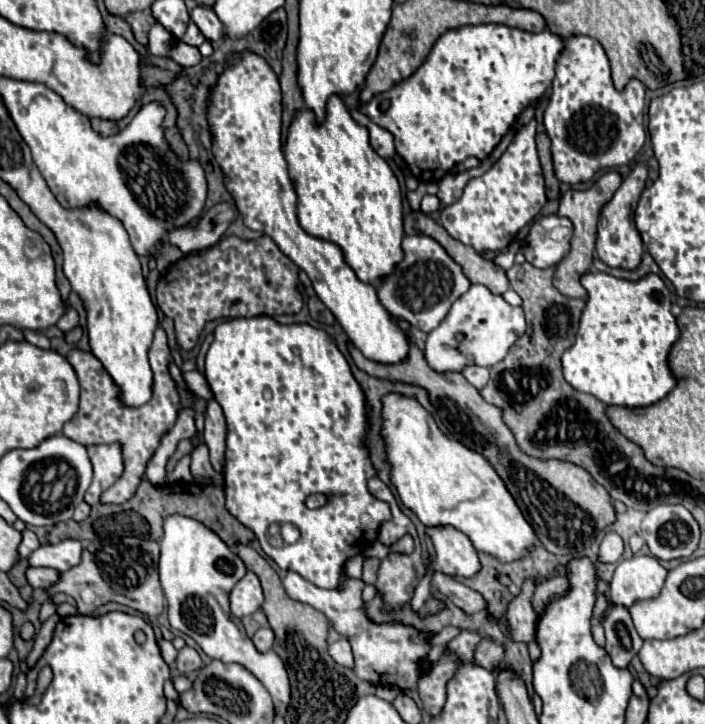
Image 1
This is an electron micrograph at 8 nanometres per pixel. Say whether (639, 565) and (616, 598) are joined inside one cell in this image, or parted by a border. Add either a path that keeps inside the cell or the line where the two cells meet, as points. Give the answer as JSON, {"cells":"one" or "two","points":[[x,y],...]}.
{"cells":"one","points":[[615,591]]}

